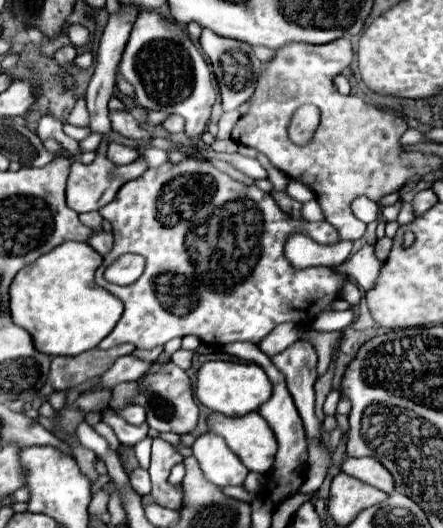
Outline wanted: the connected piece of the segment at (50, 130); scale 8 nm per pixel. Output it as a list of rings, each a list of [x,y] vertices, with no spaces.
[[[44,115],[44,117],[40,119],[40,123],[38,123],[38,137],[40,137],[42,141],[46,141],[46,139],[58,141],[66,151],[70,151],[72,157],[78,157],[78,155],[80,155],[78,143],[76,143],[74,139],[70,139],[70,137],[62,131],[62,121],[58,121],[58,119],[54,119],[54,117]]]

